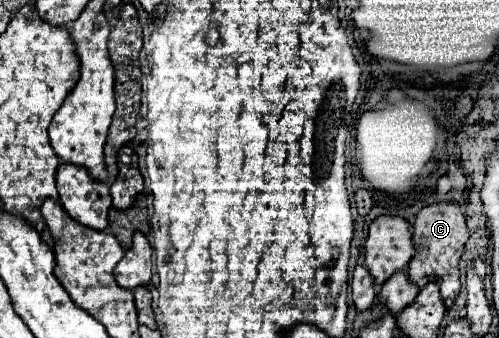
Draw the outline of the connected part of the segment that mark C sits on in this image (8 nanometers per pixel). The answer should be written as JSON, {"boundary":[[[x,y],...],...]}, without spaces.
{"boundary":[[[439,202],[423,208],[417,214],[417,220],[413,224],[413,244],[415,244],[415,256],[409,262],[407,276],[409,280],[423,288],[427,282],[437,282],[441,288],[441,298],[455,300],[461,290],[459,280],[459,260],[465,250],[465,242],[469,240],[469,228],[465,224],[465,216],[459,210],[459,204],[455,202]]]}

